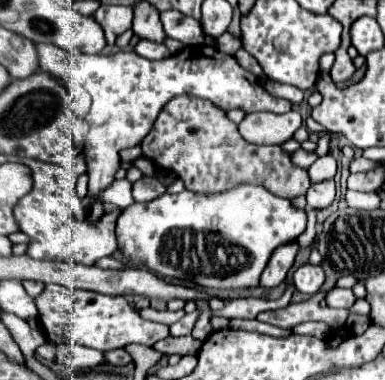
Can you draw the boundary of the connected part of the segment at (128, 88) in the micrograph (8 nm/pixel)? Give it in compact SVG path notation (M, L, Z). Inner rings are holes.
M49 43L35 45L39 55L39 65L43 71L61 77L63 73L71 75L85 91L93 97L93 105L87 113L89 135L85 145L85 157L89 165L89 197L99 201L97 195L105 191L119 169L119 151L125 147L135 147L151 131L157 115L171 97L193 95L209 99L221 109L229 111L235 107L245 109L247 113L271 111L287 113L291 103L287 99L277 99L269 95L259 83L257 77L239 67L237 59L217 51L215 47L185 47L183 51L161 59L149 61L139 57L135 51L119 51L115 55L75 55L71 57L61 47ZM65 65L65 67L63 67ZM117 81L117 83L115 83Z

